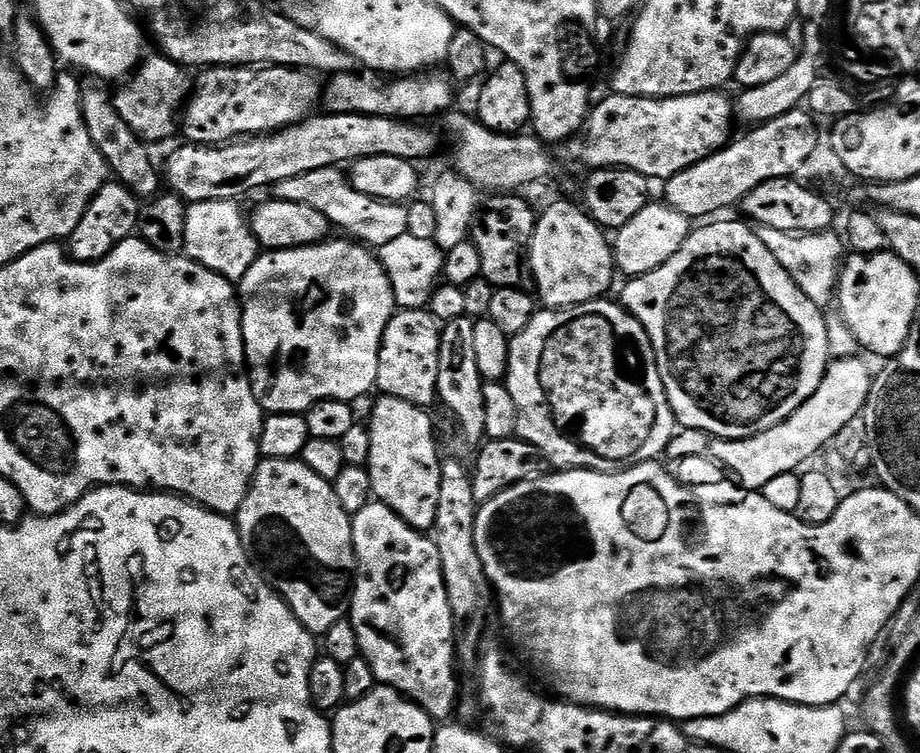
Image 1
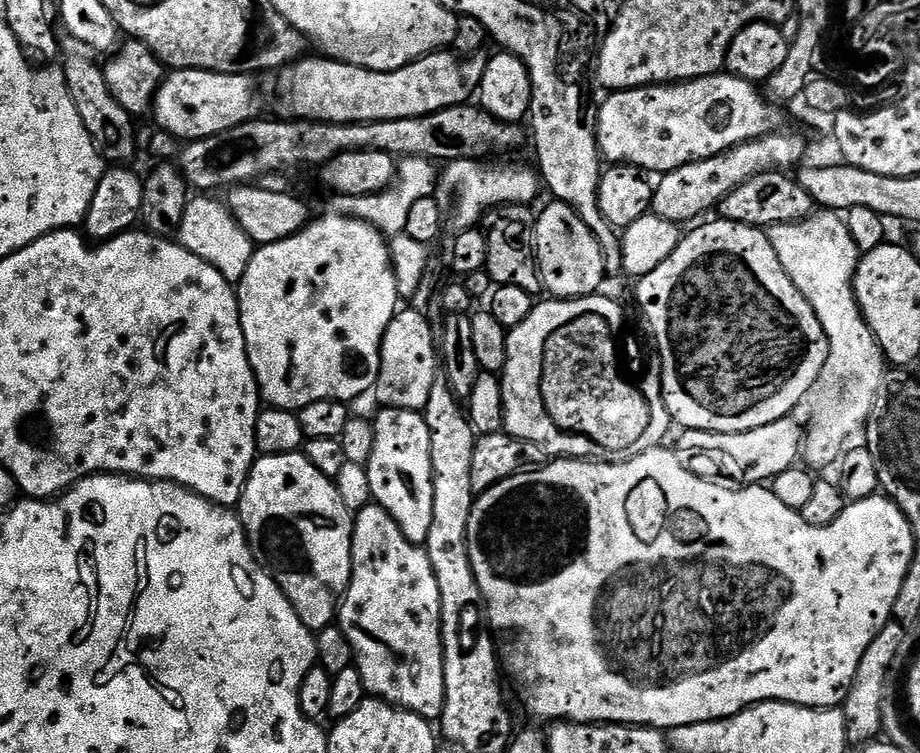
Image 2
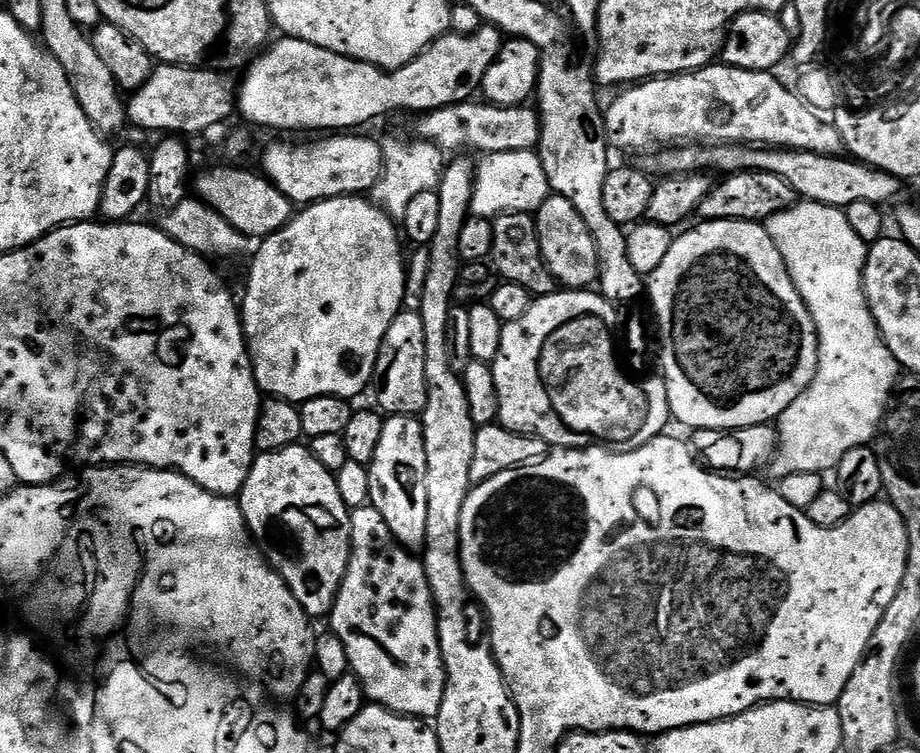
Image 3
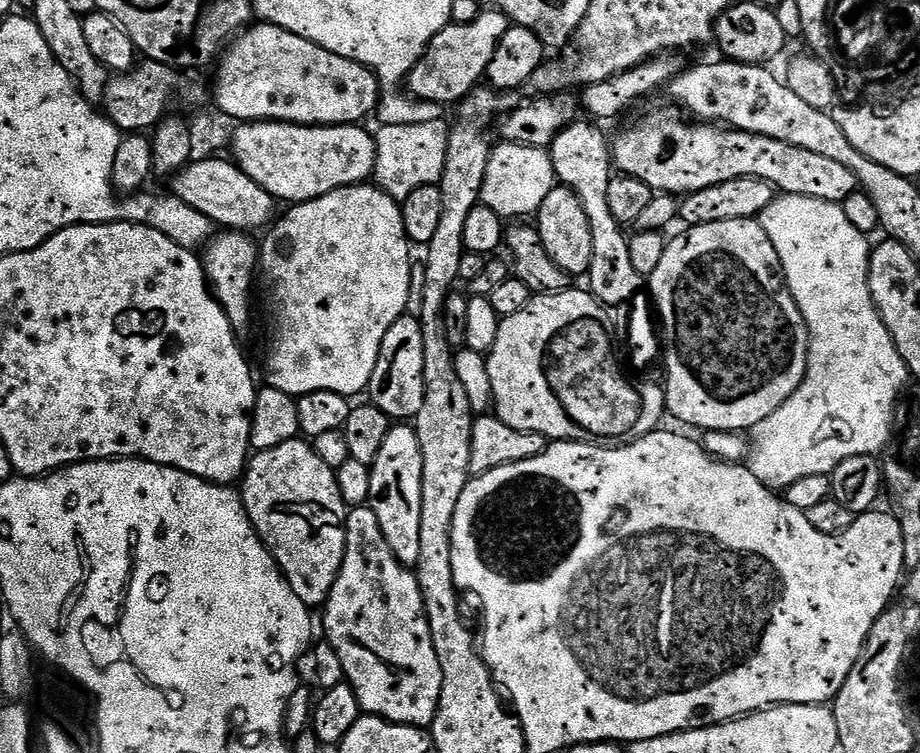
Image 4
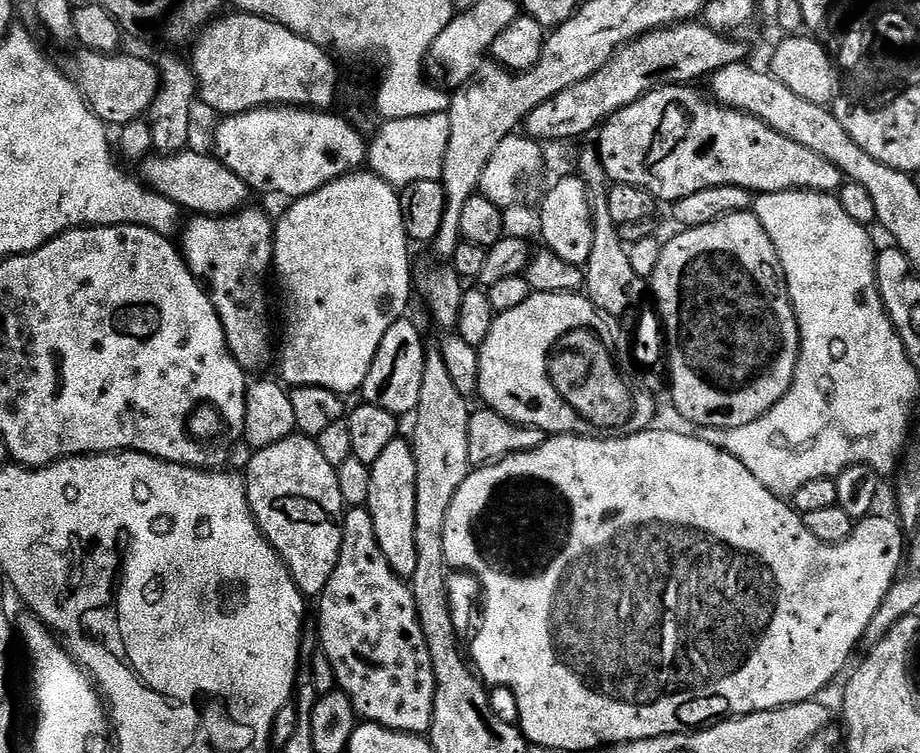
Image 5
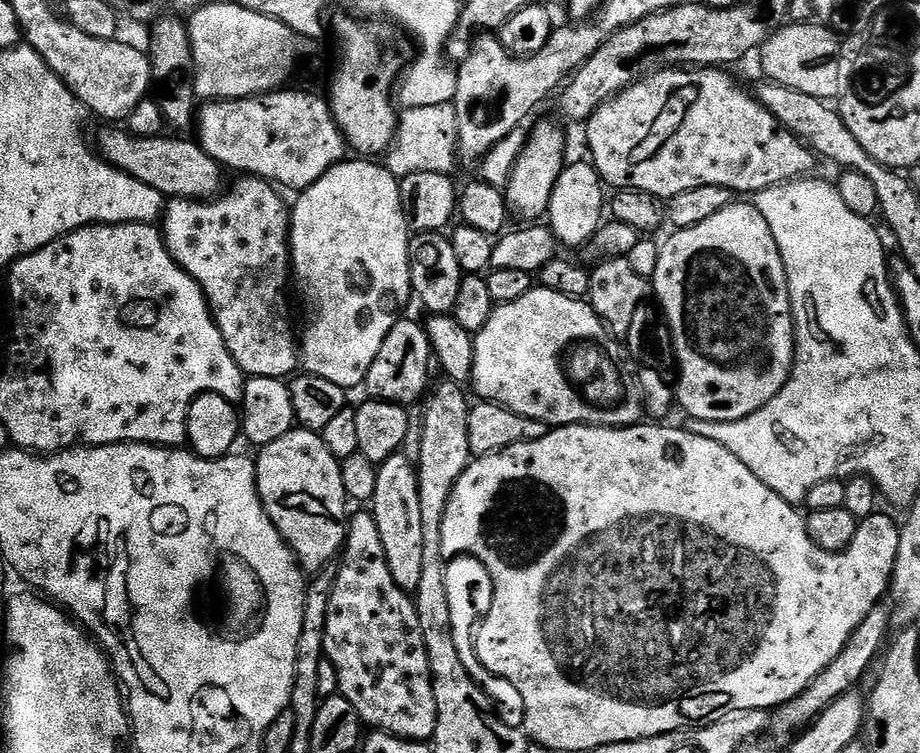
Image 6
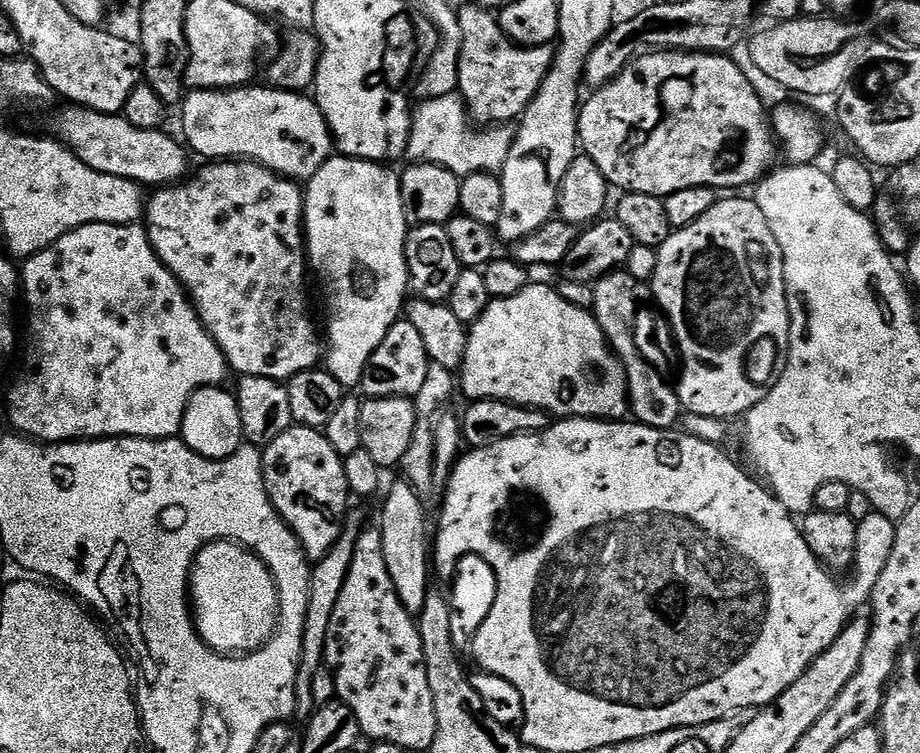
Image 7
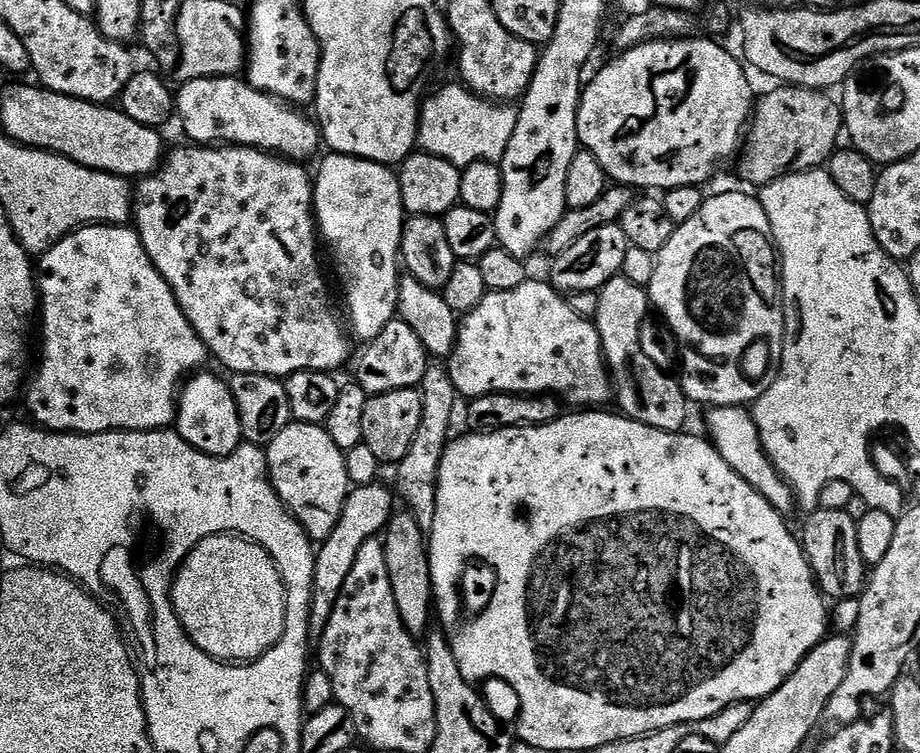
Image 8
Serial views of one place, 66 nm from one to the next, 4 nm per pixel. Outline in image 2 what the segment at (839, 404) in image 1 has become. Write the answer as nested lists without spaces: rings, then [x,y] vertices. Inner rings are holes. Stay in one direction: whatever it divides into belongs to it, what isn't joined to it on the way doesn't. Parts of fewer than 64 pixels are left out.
[[[796,418],[770,422],[770,426],[758,426],[758,430],[711,432],[689,428],[679,434],[681,453],[701,452],[704,456],[721,456],[732,467],[732,476],[736,479],[733,481],[744,486],[760,486],[770,482],[782,474],[782,470],[793,467],[802,456],[802,424]]]

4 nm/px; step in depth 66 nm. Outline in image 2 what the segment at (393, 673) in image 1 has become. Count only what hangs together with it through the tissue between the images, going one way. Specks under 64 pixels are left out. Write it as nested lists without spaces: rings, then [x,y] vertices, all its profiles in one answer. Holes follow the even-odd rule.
[[[373,502],[355,513],[352,526],[352,577],[350,586],[340,601],[338,626],[352,647],[354,666],[364,682],[369,697],[395,704],[405,712],[413,712],[429,722],[439,721],[444,713],[446,678],[444,677],[444,647],[442,646],[442,598],[434,566],[430,566],[427,547],[410,542],[406,534]]]

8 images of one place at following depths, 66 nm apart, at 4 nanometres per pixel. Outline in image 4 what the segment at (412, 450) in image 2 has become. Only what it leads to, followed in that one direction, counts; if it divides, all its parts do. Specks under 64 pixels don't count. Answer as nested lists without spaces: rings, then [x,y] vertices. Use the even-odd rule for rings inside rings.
[[[397,423],[386,434],[386,442],[382,442],[382,450],[378,450],[378,458],[370,466],[370,494],[367,507],[374,510],[374,518],[378,518],[378,526],[382,526],[382,538],[386,538],[386,546],[394,550],[398,562],[414,566],[420,561],[420,527],[422,526],[422,446],[418,446],[418,434],[415,427],[407,423]]]

